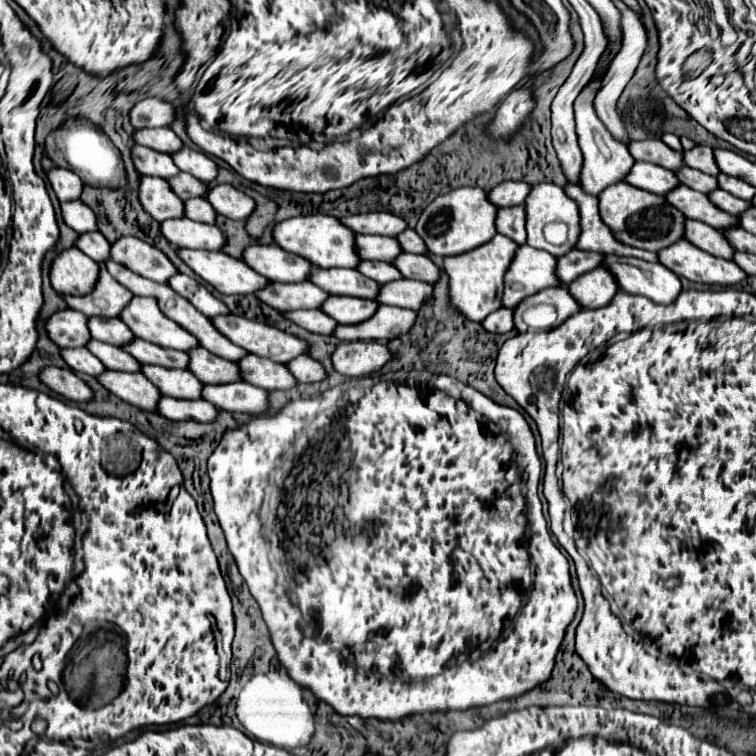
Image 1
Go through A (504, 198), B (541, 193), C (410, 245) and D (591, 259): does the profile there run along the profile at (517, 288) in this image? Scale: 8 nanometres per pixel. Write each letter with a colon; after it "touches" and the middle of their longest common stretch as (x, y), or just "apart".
A: apart
B: touches (541, 249)
C: apart
D: touches (555, 273)

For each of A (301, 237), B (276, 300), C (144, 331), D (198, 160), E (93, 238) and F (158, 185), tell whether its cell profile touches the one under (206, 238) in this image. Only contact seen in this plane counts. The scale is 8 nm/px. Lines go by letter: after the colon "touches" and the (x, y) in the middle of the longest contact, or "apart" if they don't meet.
A: apart
B: apart
C: apart
D: apart
E: apart
F: touches (172, 218)

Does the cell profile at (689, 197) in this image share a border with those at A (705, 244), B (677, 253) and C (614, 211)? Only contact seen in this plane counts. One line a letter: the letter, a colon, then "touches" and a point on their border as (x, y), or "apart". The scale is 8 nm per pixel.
A: touches (703, 222)
B: apart
C: touches (674, 207)

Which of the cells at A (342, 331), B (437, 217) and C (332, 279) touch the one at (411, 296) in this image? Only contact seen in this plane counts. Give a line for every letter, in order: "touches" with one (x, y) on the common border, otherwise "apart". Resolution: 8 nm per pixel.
A: touches (398, 306)
B: apart
C: touches (376, 291)

